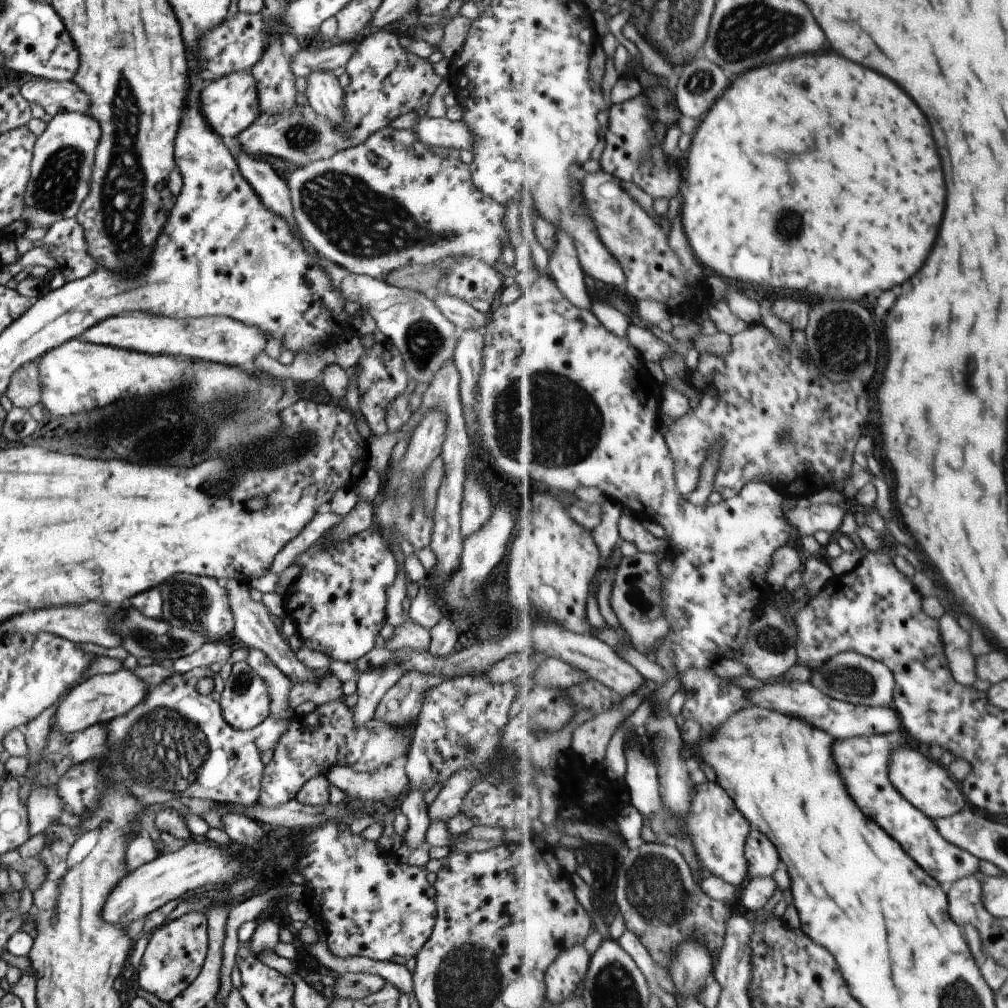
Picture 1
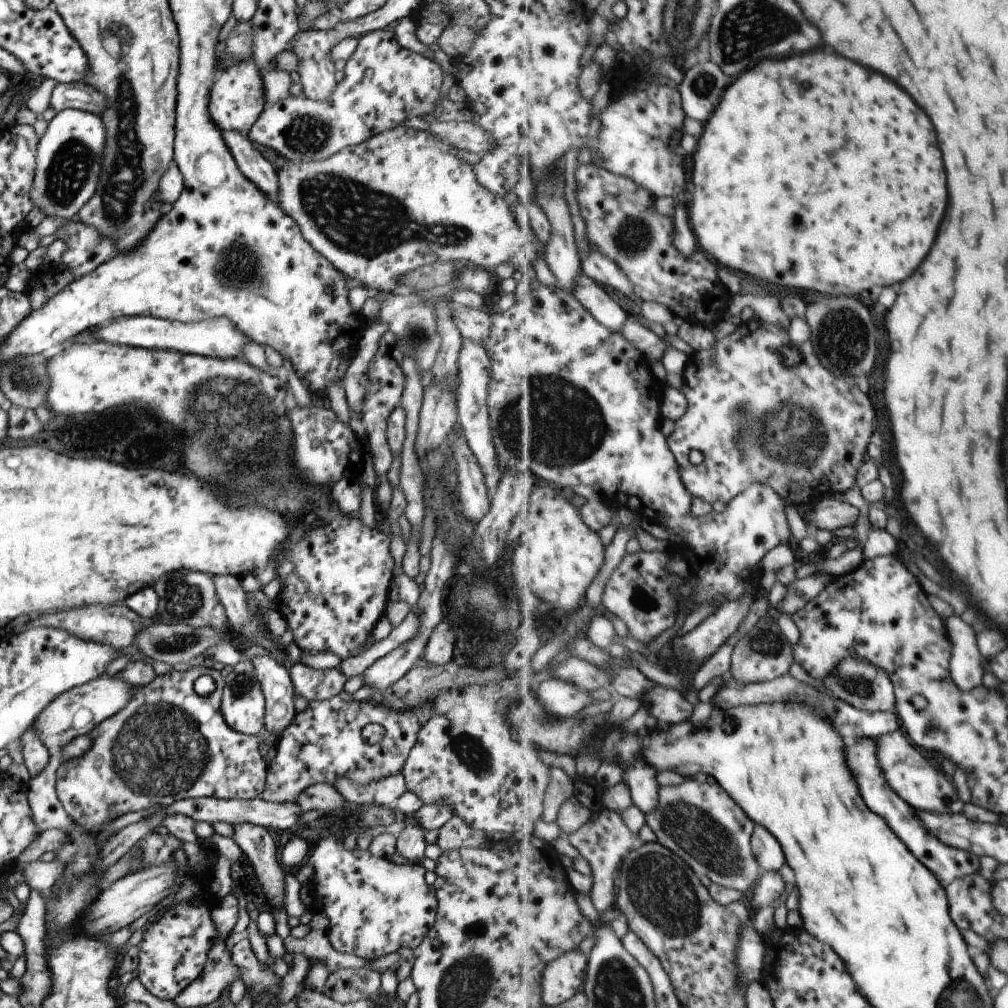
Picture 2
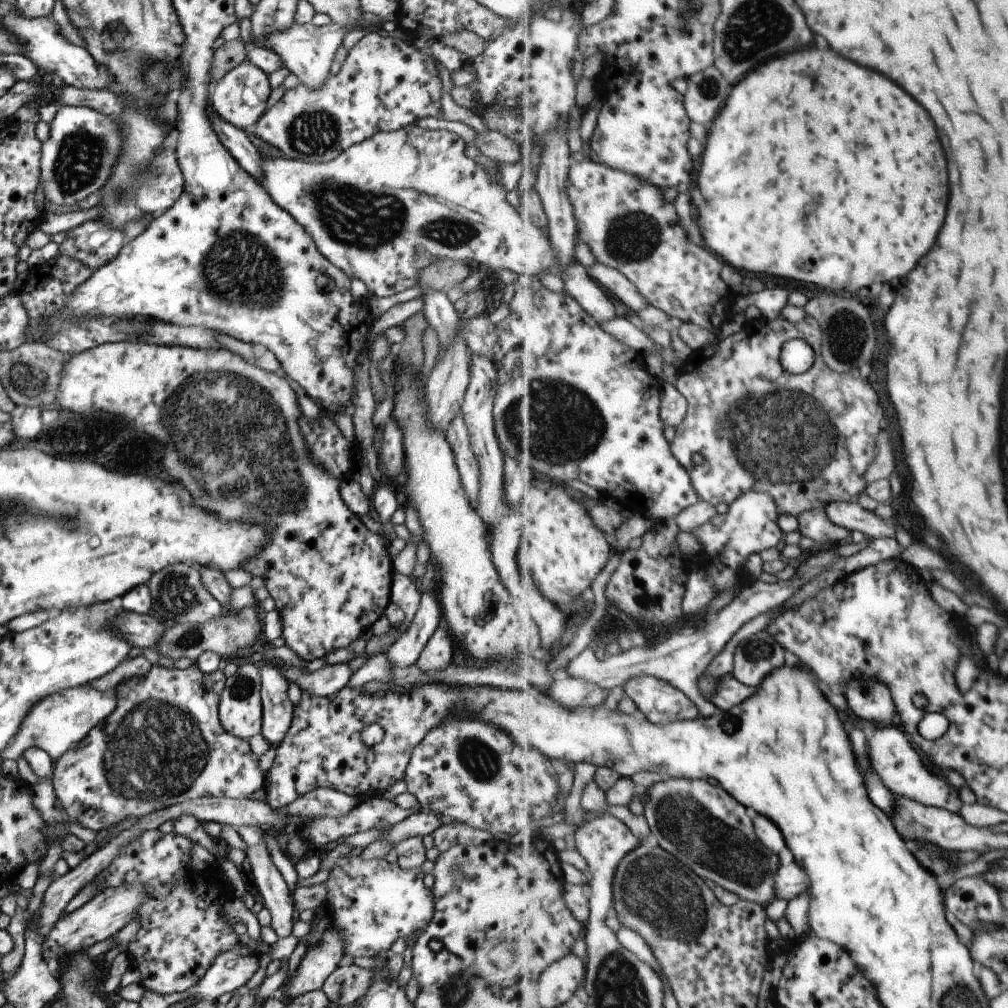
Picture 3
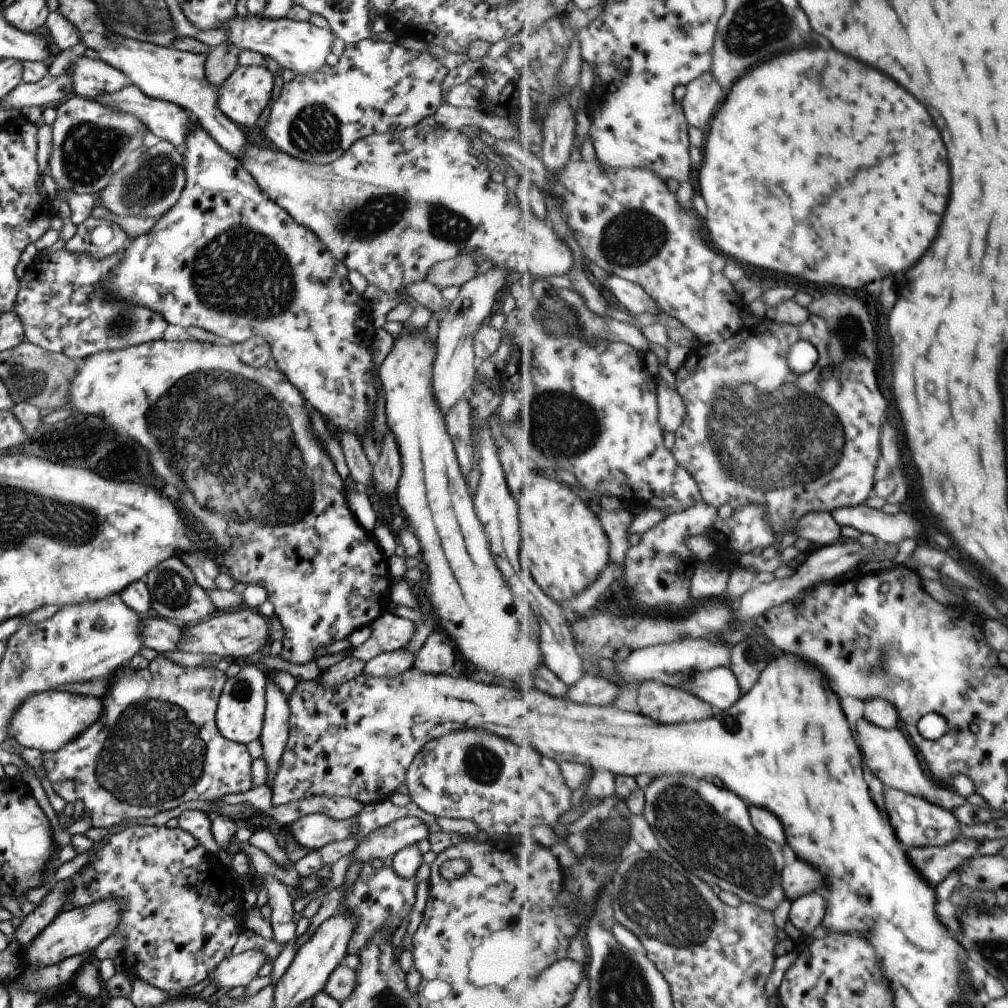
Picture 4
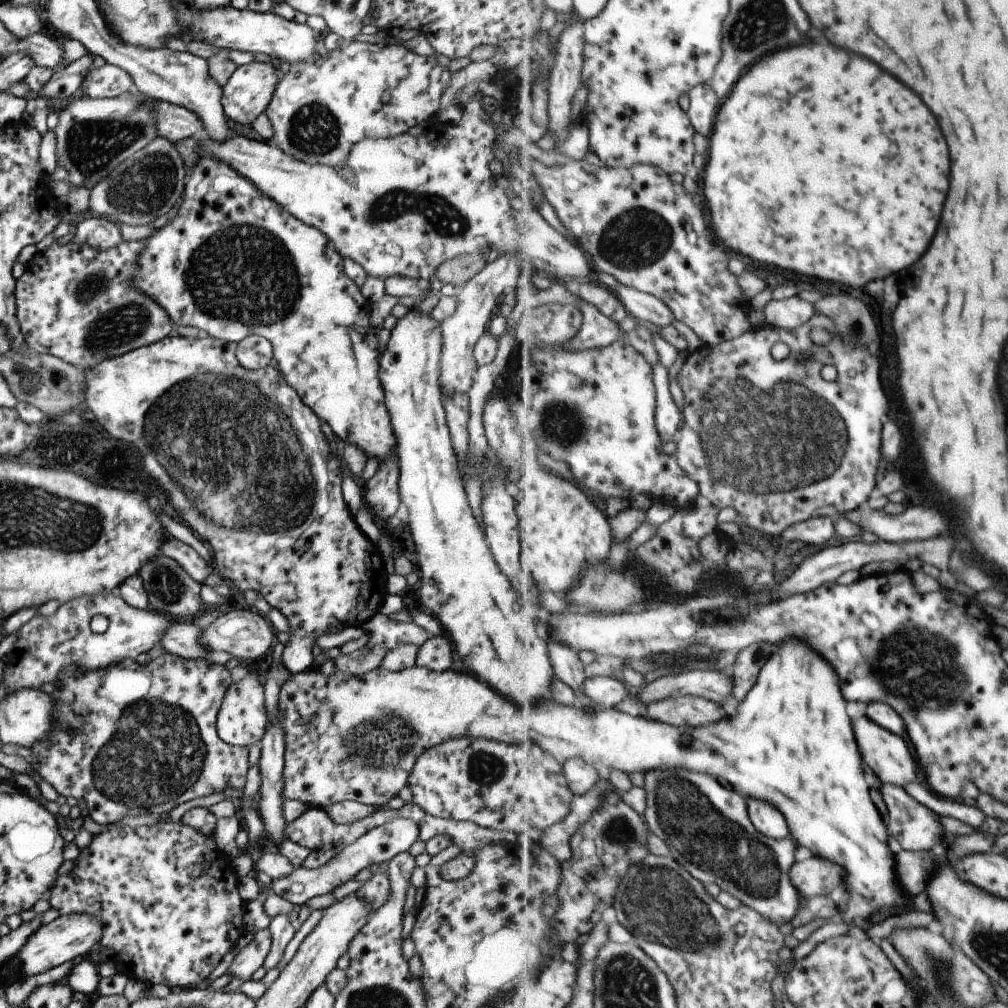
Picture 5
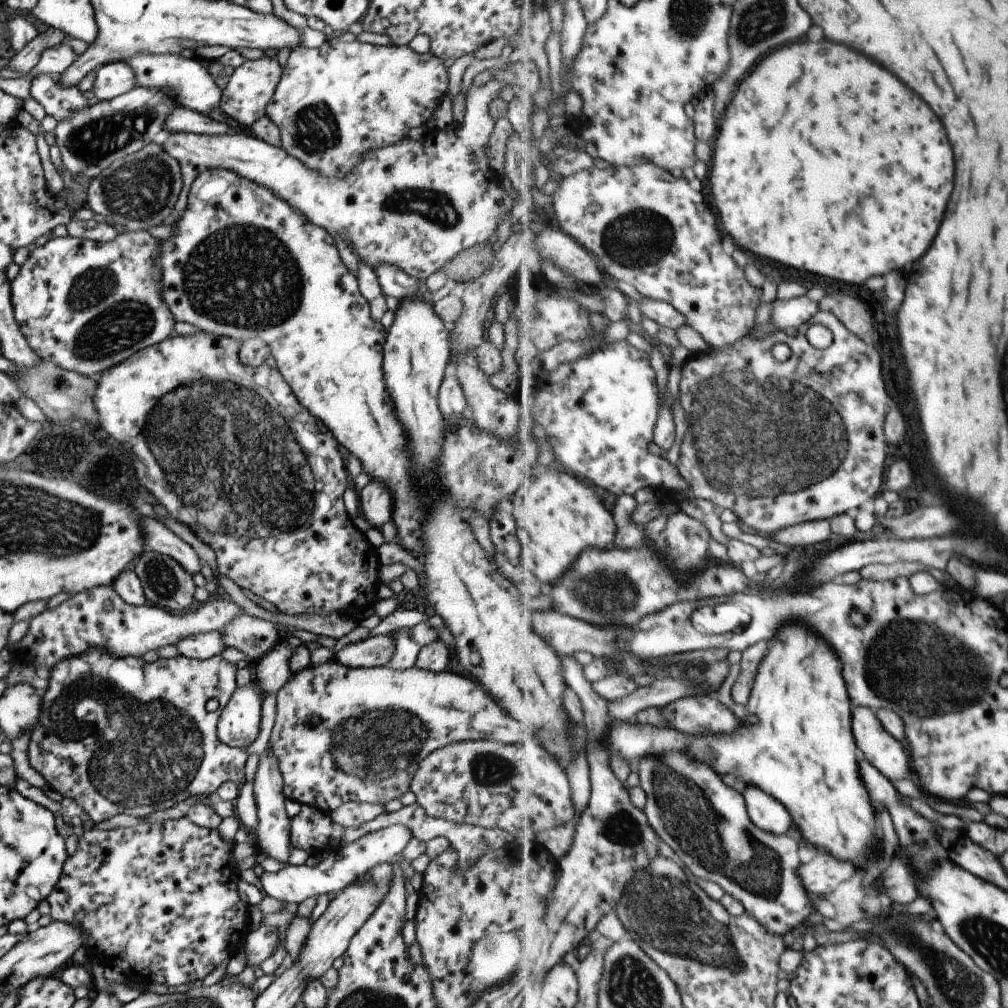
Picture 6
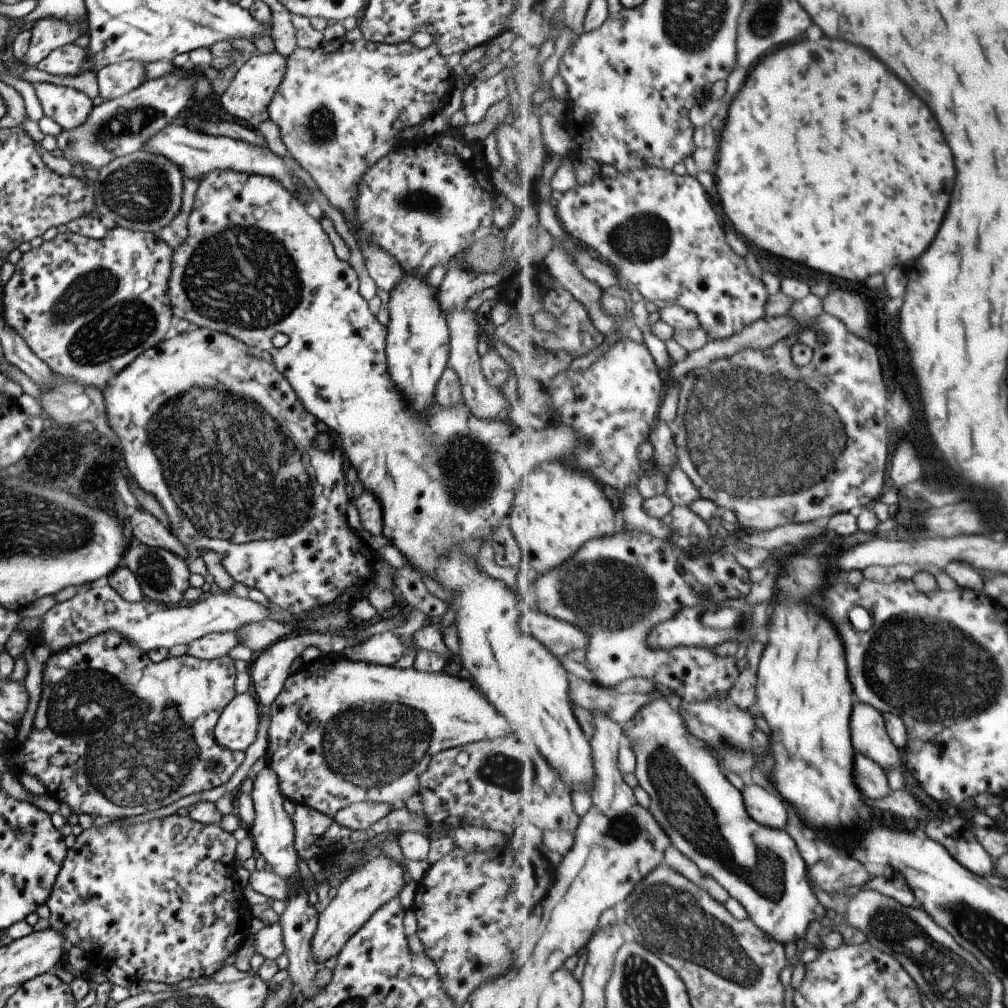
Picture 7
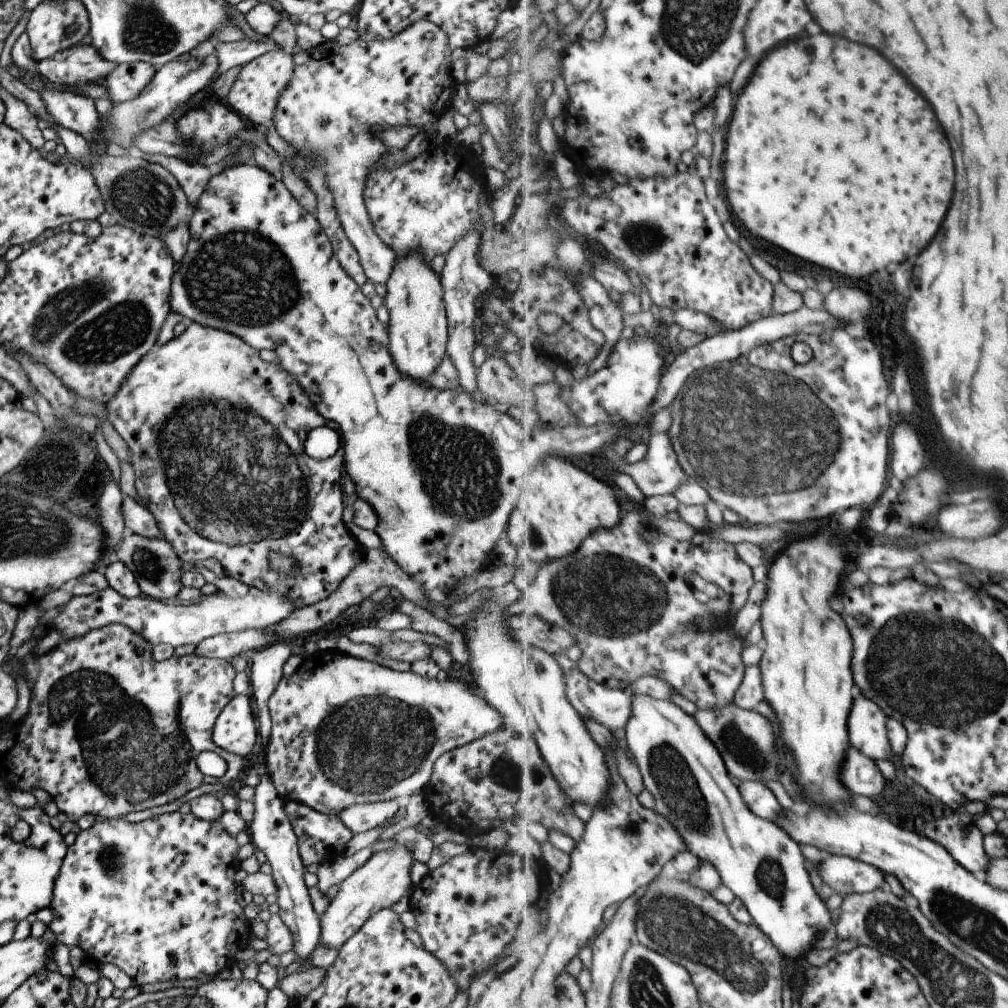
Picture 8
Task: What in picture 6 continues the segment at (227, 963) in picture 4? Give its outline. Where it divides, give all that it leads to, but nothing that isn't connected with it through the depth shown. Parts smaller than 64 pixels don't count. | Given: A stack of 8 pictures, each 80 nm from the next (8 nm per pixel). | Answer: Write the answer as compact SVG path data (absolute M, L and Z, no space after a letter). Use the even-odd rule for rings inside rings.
M261 925L257 930L247 933L243 945L244 967L262 966L263 962L275 952L277 929L273 926Z

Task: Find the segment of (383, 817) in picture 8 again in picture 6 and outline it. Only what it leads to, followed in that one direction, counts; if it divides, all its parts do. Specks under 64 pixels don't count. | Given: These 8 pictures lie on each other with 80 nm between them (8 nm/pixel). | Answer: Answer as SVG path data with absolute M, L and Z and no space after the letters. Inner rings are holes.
M343 802L330 813L332 823L341 827L357 827L370 822L384 812L384 806L379 804Z

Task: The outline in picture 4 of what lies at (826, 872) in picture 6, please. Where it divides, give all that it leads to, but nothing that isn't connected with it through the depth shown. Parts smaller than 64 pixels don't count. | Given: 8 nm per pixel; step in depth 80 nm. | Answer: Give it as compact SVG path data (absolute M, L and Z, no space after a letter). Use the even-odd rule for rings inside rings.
M795 860L788 864L783 871L783 884L790 900L797 900L801 896L811 894L823 882L823 874L817 872L809 862Z

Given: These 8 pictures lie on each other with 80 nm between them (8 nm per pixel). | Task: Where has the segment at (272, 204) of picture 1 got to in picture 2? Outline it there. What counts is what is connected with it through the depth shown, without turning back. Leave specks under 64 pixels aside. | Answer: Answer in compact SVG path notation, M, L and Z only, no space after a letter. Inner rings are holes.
M223 129L219 132L241 174L266 197L276 202L278 188L275 170L271 164L251 145L244 133Z

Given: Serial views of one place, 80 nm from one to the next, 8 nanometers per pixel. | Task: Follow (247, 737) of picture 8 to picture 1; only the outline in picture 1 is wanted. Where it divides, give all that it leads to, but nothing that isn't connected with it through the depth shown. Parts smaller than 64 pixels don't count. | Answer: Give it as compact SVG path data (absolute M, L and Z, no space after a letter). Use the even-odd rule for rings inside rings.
M244 661L231 666L220 695L221 716L234 730L251 730L269 714L265 682Z

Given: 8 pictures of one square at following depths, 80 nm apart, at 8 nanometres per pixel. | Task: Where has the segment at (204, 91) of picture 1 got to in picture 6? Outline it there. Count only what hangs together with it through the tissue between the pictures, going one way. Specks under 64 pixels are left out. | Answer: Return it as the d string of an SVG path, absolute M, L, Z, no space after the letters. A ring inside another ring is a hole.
M263 57L259 60L245 60L239 67L233 69L225 88L221 91L219 108L229 118L244 127L251 127L257 118L264 116L265 106L271 100L273 92L282 74L276 59Z

